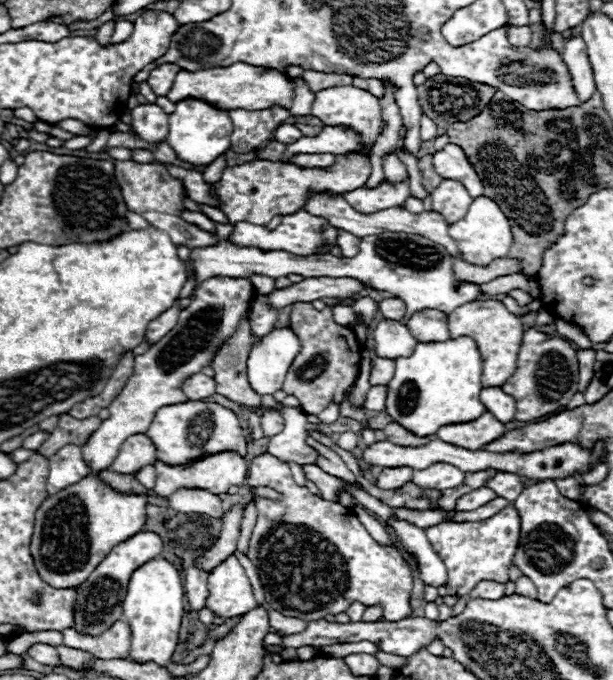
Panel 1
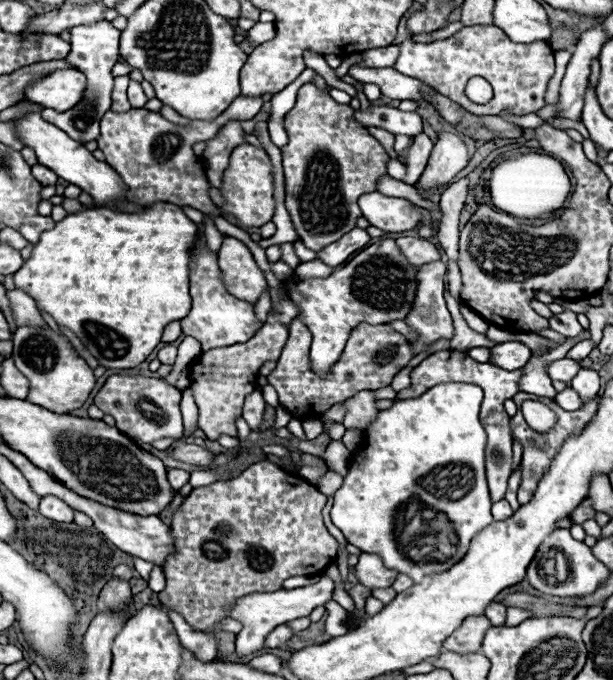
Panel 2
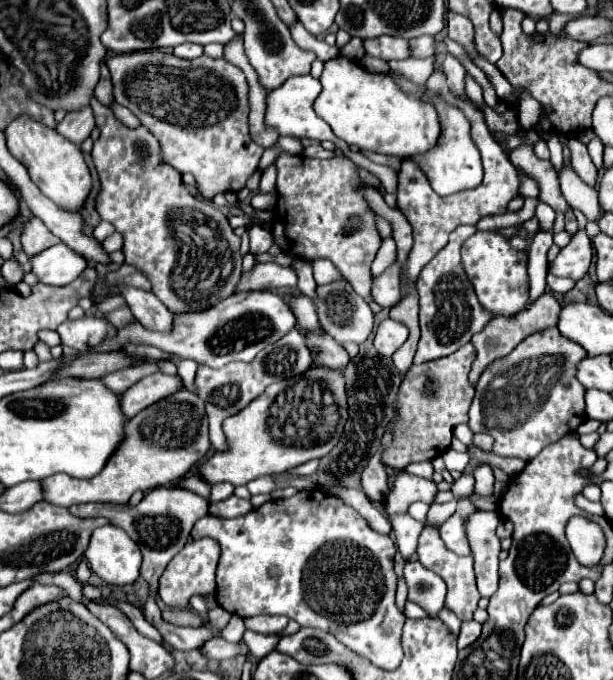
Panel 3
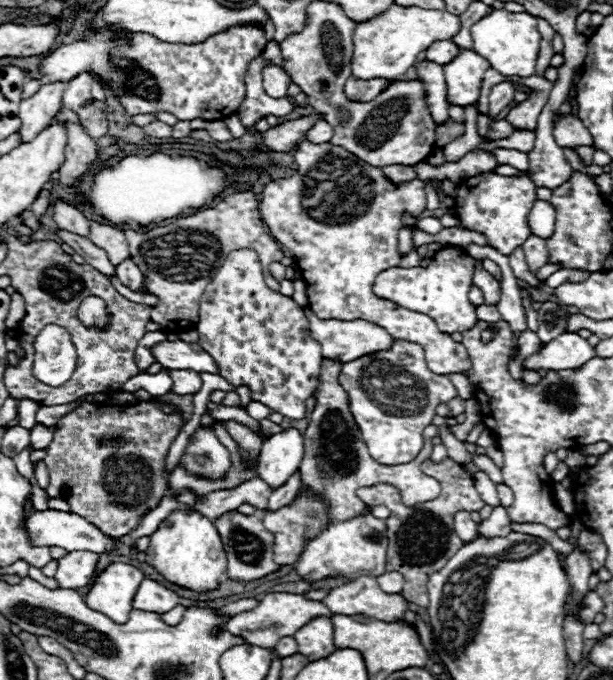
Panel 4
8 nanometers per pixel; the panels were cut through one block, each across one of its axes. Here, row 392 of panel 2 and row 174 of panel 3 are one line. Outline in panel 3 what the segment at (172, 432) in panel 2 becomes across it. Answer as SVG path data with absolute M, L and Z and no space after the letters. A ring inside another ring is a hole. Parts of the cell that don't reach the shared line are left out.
M96 96L92 98L90 106L94 110L96 126L102 132L92 148L92 162L100 178L100 192L94 200L94 206L100 218L110 222L116 232L124 236L122 250L126 256L126 264L134 264L150 278L152 292L170 312L206 310L218 300L234 294L236 284L242 276L242 254L240 238L232 232L228 218L218 208L210 206L212 202L190 194L190 190L182 182L182 174L176 168L168 166L168 162L160 160L160 142L156 142L146 126L124 126L108 106L96 100Z

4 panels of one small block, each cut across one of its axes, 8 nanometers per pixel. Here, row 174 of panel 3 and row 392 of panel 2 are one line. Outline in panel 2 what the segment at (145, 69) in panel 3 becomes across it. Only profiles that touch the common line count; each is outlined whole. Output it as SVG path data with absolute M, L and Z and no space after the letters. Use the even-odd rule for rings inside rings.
M274 310L268 314L268 322L256 332L252 340L246 344L234 344L226 348L214 348L196 358L190 372L190 388L200 410L200 428L206 432L210 440L216 440L220 434L228 434L238 438L234 420L242 414L244 398L254 392L258 370L264 362L274 362L280 358L282 346L288 340L286 328L276 320Z

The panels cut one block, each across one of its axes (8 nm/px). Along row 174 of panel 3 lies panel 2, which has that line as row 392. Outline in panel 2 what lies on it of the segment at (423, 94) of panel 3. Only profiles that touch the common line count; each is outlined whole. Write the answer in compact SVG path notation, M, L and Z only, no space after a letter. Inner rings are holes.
M446 382L446 384L438 384L434 388L430 388L426 394L422 394L420 398L412 398L412 400L394 400L394 406L388 410L382 410L378 414L378 418L366 428L368 430L368 440L366 446L362 446L354 458L350 460L350 470L342 482L342 486L336 490L334 494L334 506L330 512L330 518L334 522L334 526L346 536L348 544L360 548L362 552L368 554L378 554L382 556L384 564L388 568L396 568L402 574L408 574L414 582L420 582L424 576L434 574L434 572L444 572L448 568L452 568L456 562L460 562L460 558L464 558L464 554L468 552L470 540L480 534L490 522L494 522L492 514L490 514L490 496L488 496L488 484L486 484L486 472L484 472L484 448L486 448L486 432L478 420L478 412L480 412L480 402L482 402L482 388L474 386L474 384L462 384L462 382Z

